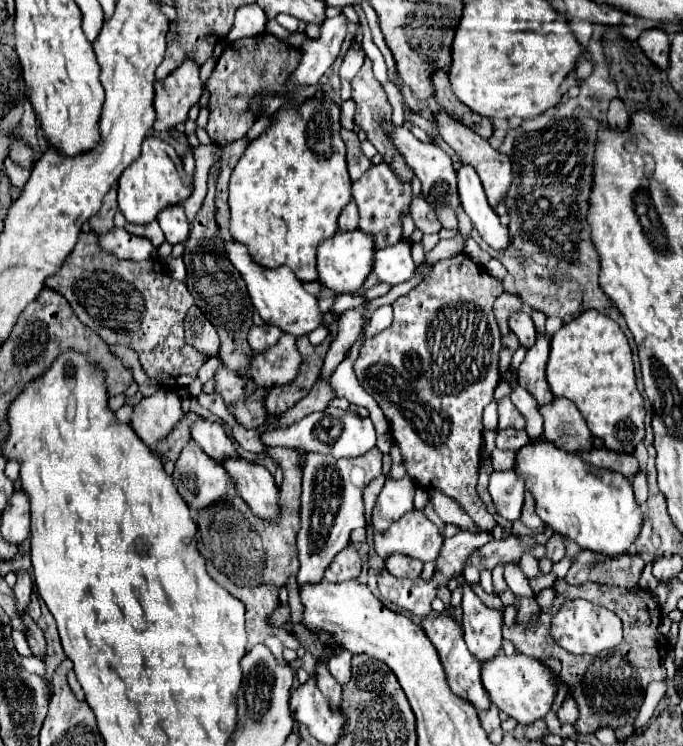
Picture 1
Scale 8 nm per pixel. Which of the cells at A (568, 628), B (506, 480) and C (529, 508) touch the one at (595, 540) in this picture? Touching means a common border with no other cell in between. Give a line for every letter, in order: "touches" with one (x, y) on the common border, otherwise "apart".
A: apart
B: touches (521, 478)
C: touches (535, 507)

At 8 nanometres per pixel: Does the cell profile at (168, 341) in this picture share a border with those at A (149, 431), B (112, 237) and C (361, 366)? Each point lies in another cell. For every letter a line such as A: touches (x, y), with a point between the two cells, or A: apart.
A: touches (170, 388)
B: touches (121, 257)
C: apart

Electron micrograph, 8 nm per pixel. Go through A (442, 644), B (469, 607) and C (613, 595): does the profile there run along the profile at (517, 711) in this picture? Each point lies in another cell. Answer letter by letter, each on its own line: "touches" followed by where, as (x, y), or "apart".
A: touches (483, 685)
B: touches (489, 659)
C: touches (531, 656)

